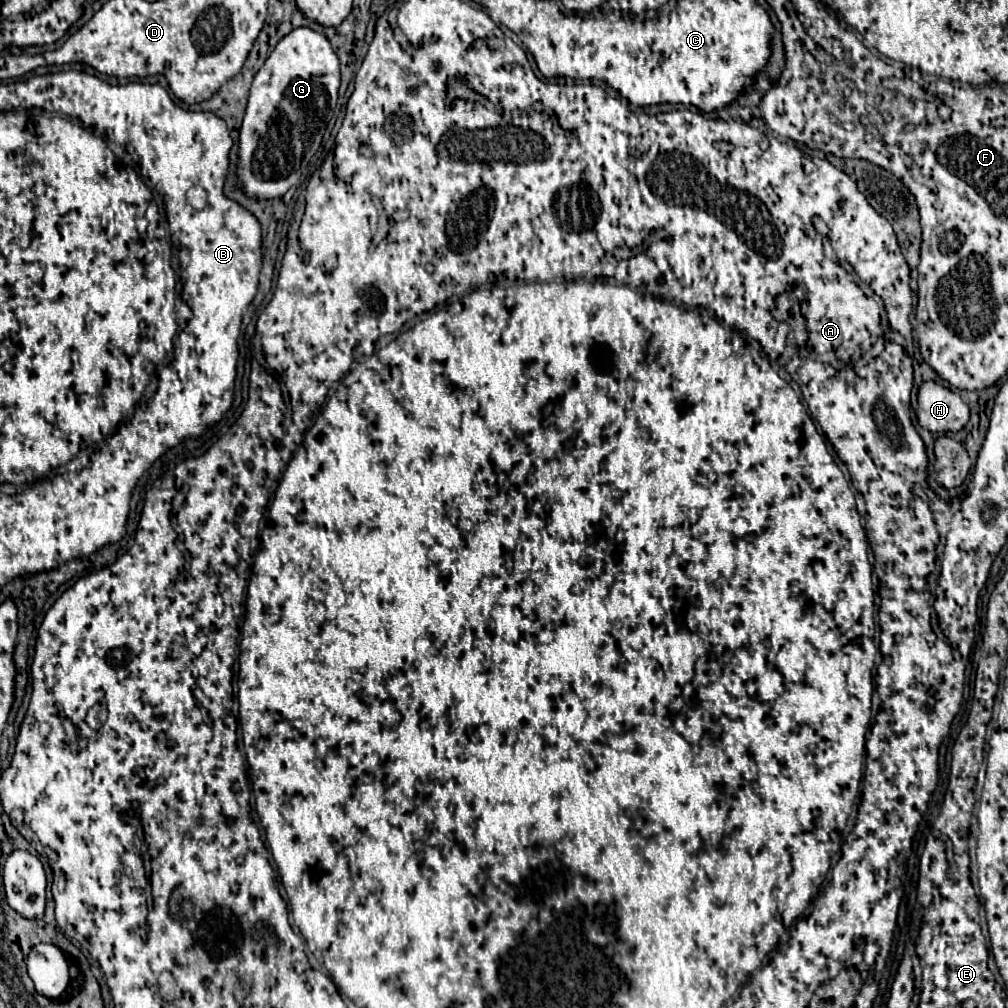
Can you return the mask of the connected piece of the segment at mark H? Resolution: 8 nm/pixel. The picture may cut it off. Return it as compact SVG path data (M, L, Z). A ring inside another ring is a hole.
M926 381L918 391L916 417L924 429L934 433L948 433L960 431L968 423L970 409L958 393L940 383Z

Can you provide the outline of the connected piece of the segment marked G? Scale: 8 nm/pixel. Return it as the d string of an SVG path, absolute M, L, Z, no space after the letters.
M296 27L278 41L252 81L240 129L238 175L246 195L256 199L280 197L302 179L334 115L338 87L340 61L324 33L310 27Z

